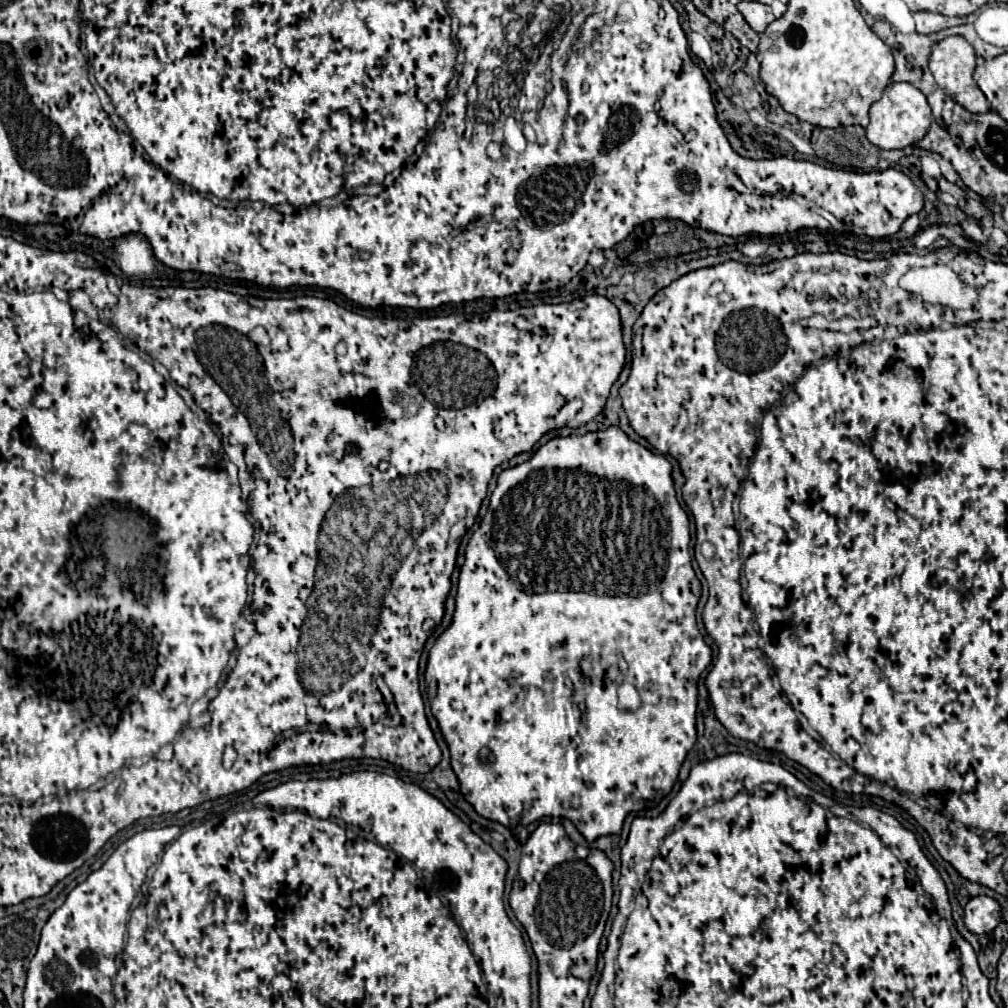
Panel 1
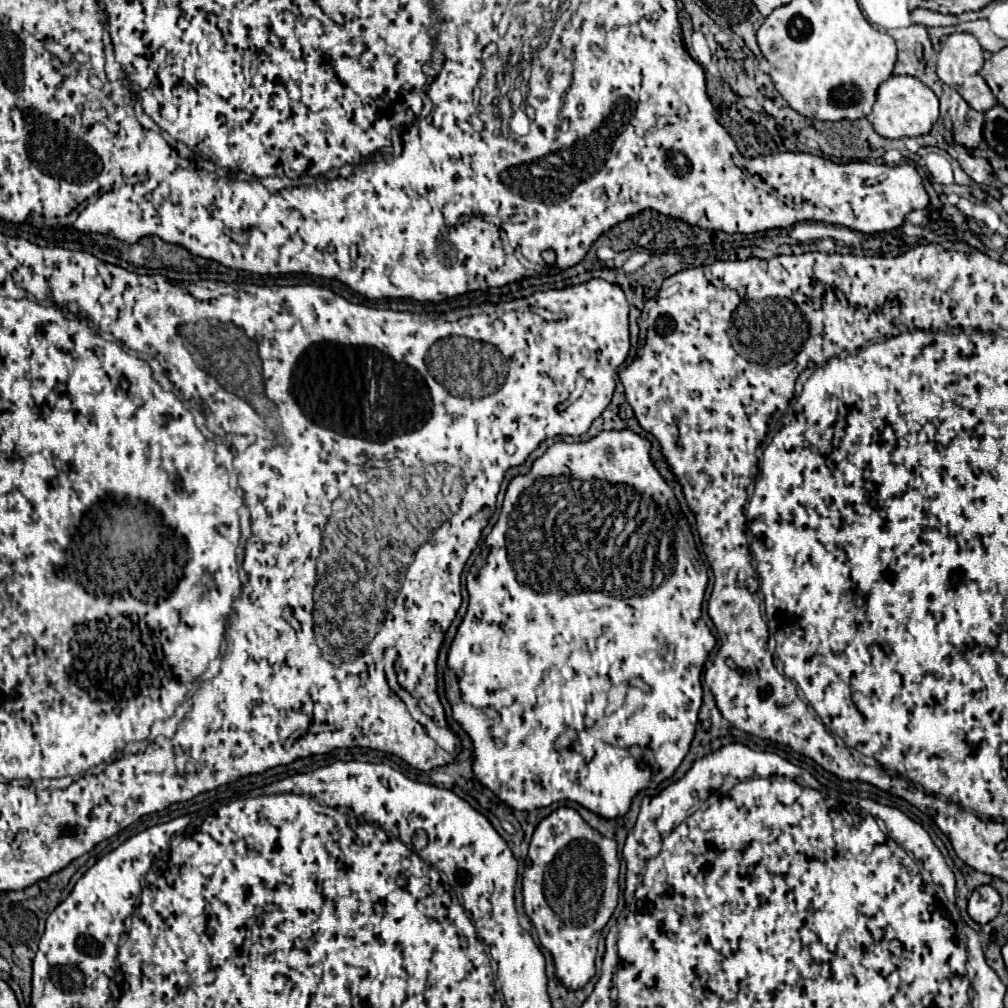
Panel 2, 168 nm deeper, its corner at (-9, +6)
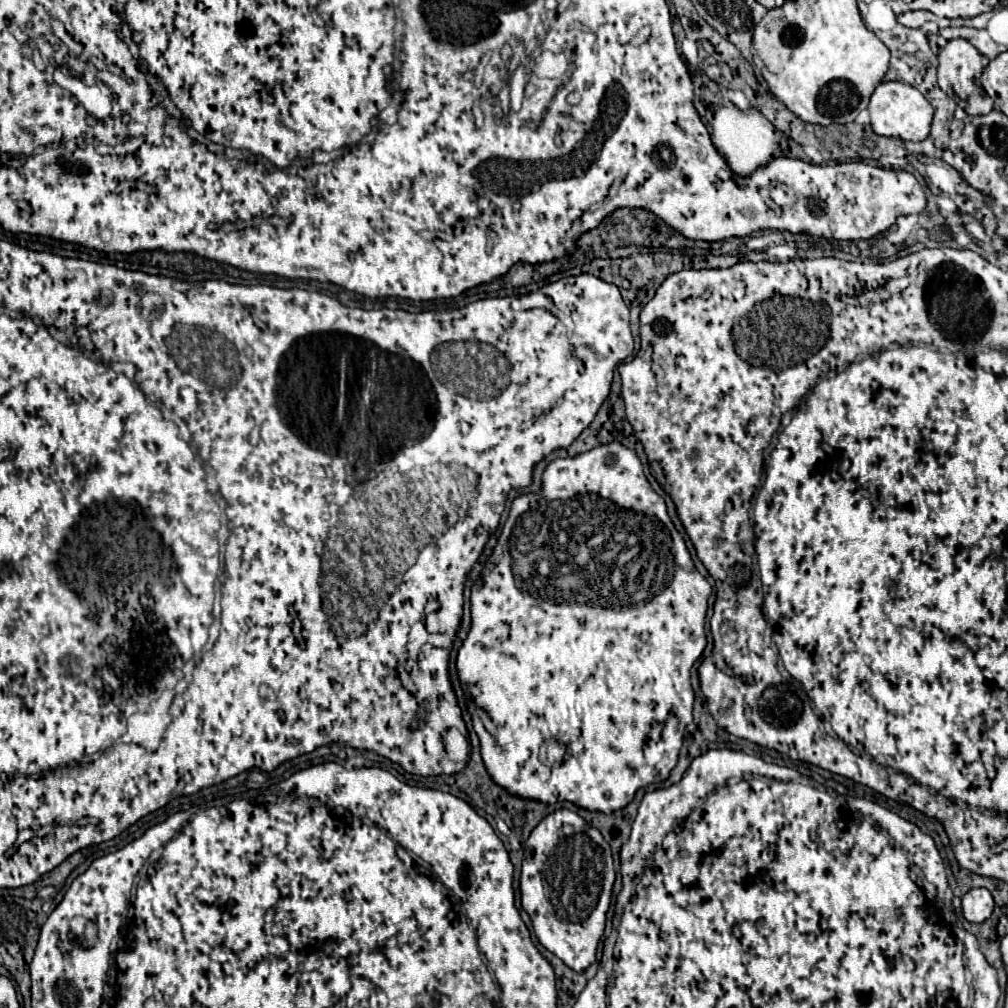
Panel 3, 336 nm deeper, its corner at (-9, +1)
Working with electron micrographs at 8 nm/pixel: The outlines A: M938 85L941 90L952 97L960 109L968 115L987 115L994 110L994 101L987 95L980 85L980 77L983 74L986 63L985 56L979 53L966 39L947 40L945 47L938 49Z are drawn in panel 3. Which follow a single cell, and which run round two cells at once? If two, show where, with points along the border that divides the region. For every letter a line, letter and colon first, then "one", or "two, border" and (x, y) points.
A: one

